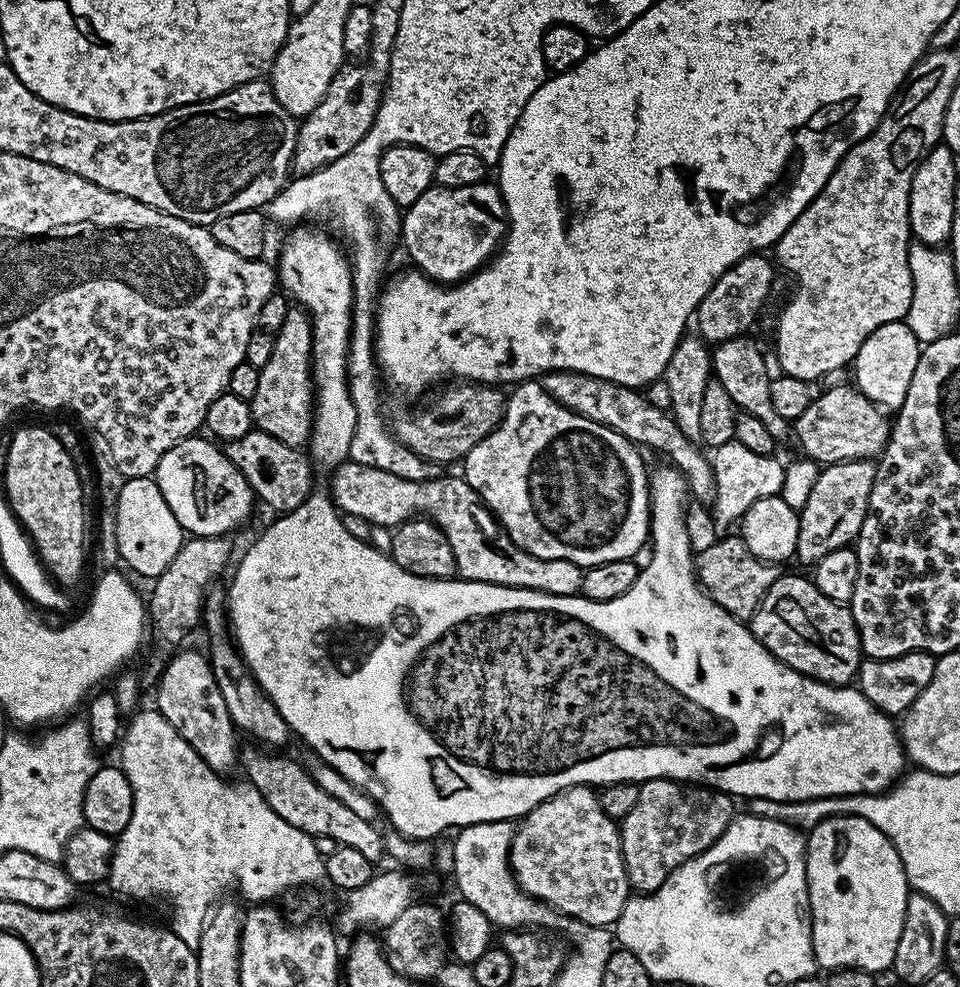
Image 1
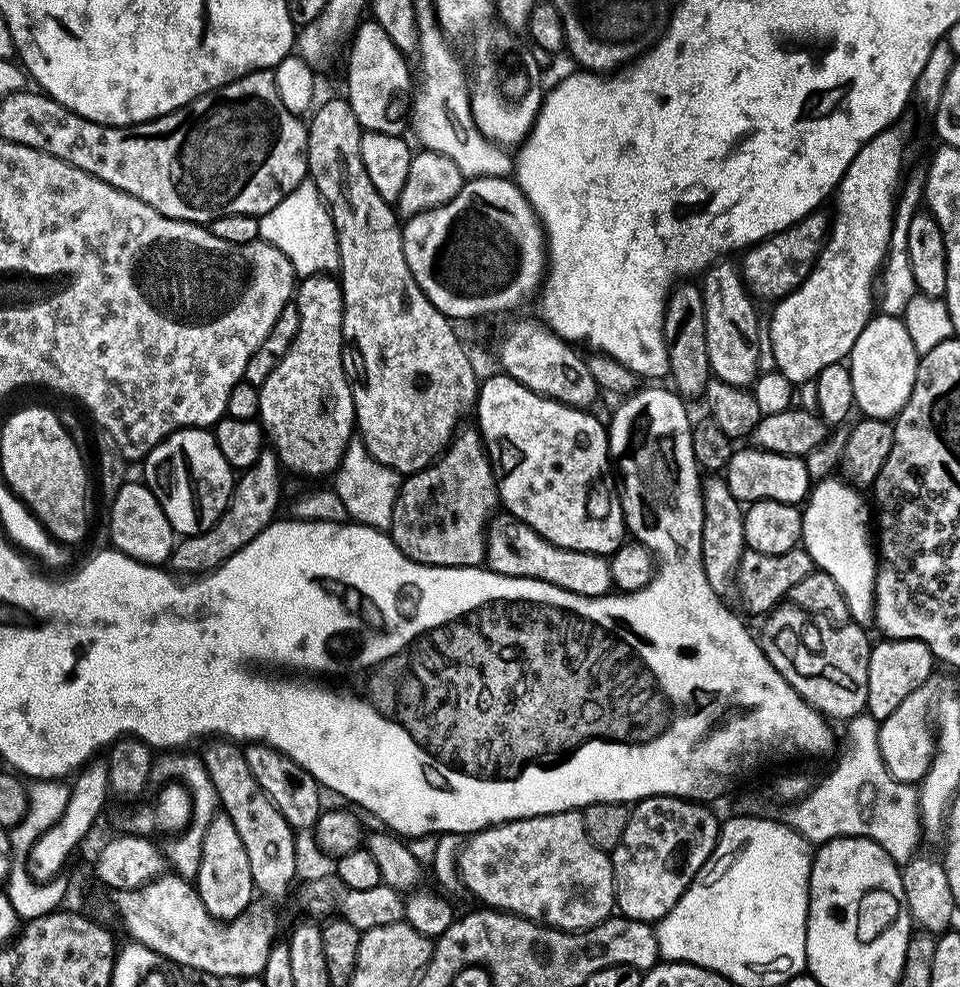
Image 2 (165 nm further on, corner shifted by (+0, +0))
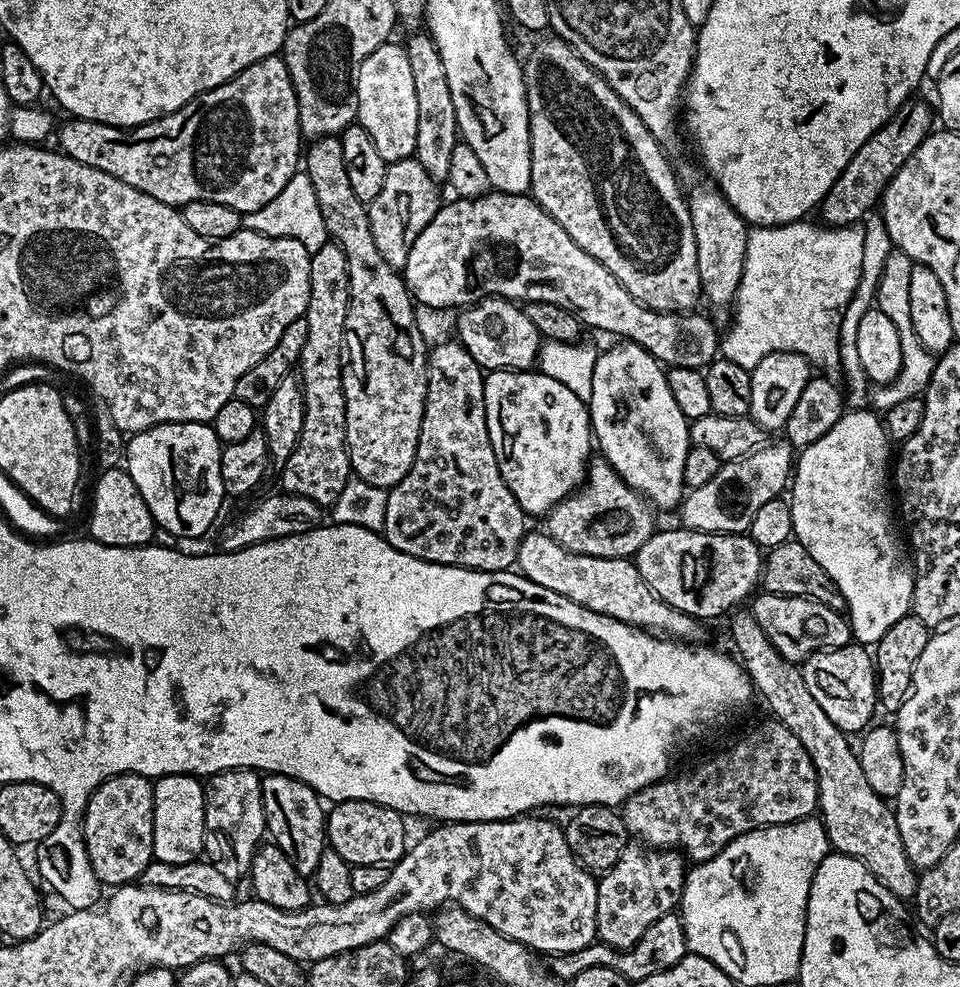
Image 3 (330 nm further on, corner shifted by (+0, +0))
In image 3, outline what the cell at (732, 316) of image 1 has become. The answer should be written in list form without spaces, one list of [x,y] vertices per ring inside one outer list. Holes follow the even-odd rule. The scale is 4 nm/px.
[[[910,98],[902,104],[865,144],[860,145],[859,150],[854,152],[850,159],[845,160],[842,174],[836,176],[836,181],[823,193],[818,204],[821,216],[819,219],[825,225],[842,228],[845,224],[860,224],[881,203],[884,187],[933,131],[933,105],[931,108],[926,101],[916,99]]]

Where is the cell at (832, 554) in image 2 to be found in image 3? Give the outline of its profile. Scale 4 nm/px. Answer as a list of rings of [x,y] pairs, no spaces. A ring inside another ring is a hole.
[[[845,411],[826,434],[806,446],[795,457],[794,475],[790,480],[792,531],[795,539],[806,546],[810,558],[814,558],[814,562],[818,562],[818,566],[830,574],[834,586],[838,586],[855,643],[861,646],[875,646],[882,634],[894,626],[894,622],[909,615],[912,606],[914,568],[894,511],[888,447],[888,431],[884,428],[883,419],[875,411]]]

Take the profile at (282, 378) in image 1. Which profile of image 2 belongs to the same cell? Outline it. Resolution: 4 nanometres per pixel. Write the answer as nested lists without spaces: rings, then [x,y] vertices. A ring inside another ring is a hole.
[[[332,274],[303,277],[296,285],[294,303],[300,319],[298,334],[286,350],[286,358],[274,366],[270,378],[259,388],[258,419],[287,471],[331,477],[356,427],[352,385],[344,370],[344,295],[339,279]]]

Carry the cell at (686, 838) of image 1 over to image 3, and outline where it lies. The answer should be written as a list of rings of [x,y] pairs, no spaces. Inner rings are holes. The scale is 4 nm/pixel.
[[[630,842],[622,850],[618,862],[610,866],[610,870],[603,873],[598,880],[598,914],[596,915],[596,940],[601,944],[609,944],[612,948],[621,950],[633,948],[650,930],[658,918],[676,912],[680,903],[680,896],[684,893],[684,878],[686,875],[686,860],[679,851],[667,848],[649,848],[639,842]]]

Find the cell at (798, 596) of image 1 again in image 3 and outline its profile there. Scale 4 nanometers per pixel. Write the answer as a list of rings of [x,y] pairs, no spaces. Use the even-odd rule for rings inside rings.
[[[853,642],[844,648],[829,648],[822,652],[816,652],[803,661],[802,671],[810,694],[814,694],[818,706],[822,706],[822,710],[826,710],[826,718],[830,718],[830,722],[834,722],[834,726],[838,726],[845,734],[853,734],[852,732],[860,734],[873,723],[872,715],[878,712],[876,669],[873,653],[867,647]]]

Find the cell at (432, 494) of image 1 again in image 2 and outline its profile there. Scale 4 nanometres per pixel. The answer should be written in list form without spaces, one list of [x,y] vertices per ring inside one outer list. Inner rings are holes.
[[[497,511],[488,521],[484,541],[486,542],[484,559],[487,567],[503,576],[550,582],[562,590],[570,590],[579,596],[607,596],[613,591],[610,566],[605,557],[582,550],[566,550],[562,546],[554,546],[549,540],[542,538],[542,534],[526,526],[526,522],[506,511]]]

